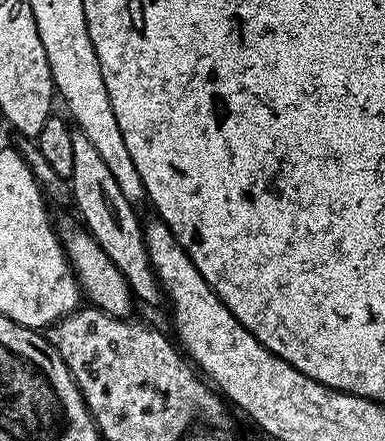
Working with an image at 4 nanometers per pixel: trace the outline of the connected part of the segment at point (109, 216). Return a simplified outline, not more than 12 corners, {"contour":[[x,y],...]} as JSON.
{"contour":[[80,130],[70,152],[83,229],[133,295],[165,301],[137,207]]}

